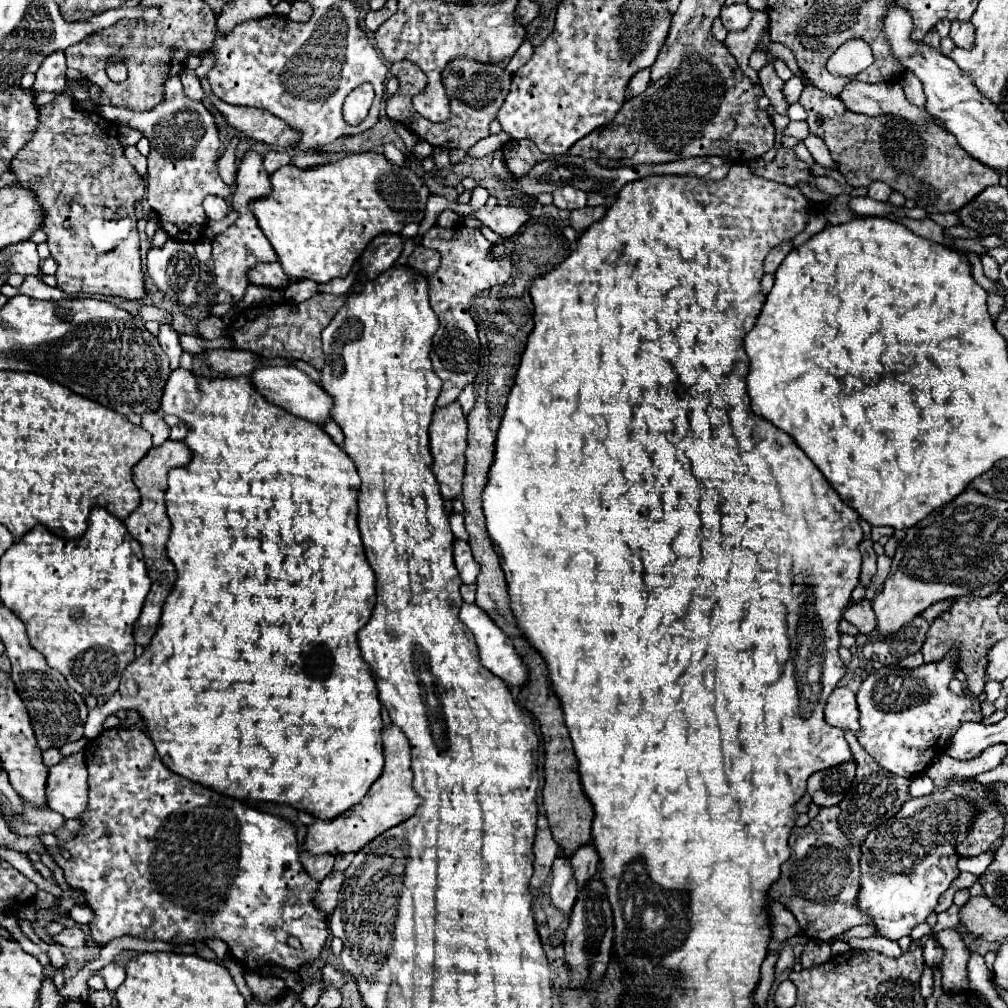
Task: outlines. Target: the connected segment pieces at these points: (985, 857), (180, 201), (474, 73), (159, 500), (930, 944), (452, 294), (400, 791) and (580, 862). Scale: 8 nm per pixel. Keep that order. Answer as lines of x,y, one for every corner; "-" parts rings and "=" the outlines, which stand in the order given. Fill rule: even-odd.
992,850
984,852
984,854
980,854
980,856
974,856
974,858
960,858
960,860
958,860
958,868
980,876
980,874
988,868
988,864
992,862
992,858
994,858
994,852
992,852
=
178,76
169,78
164,84
164,98
148,112
130,112
126,108
116,108
112,104
100,106
100,114
106,120
118,122
140,130
150,140
148,154
148,178
146,178
146,198
148,204
158,212
162,230
178,242
198,242
206,228
206,216
202,202
206,196
214,194
228,198
232,188
224,184
216,170
218,158
218,130
212,114
202,102
190,100
184,93
=
456,58
444,70
444,86
446,86
446,92
450,96
452,116
446,122
434,124
430,120
424,120
412,108
412,96
416,96
426,86
424,72
420,72
420,68
416,64
412,64
410,60
400,60
400,62
392,64
390,74
394,78
398,78
400,88
394,94
394,98
390,98
386,102
388,118
402,122
414,134
418,134
418,138
430,142
434,148
442,148
448,152
456,150
456,148
468,152
478,140
490,136
488,124
496,118
496,112
500,110
500,104
504,104
508,90
510,90
510,74
504,68
500,68
496,64
482,64
482,62
476,62
470,58
=
166,440
162,446
158,448
152,448
136,466
134,466
134,484
136,488
140,490
140,496
142,496
142,502
140,506
124,520
128,532
132,534
132,538
136,538
140,544
142,544
142,550
144,550
144,562
146,562
146,570
148,570
148,576
152,580
152,588
146,596
146,602
144,602
144,608
142,608
142,614
136,622
136,630
134,630
134,640
136,644
140,646
148,646
156,628
158,628
158,622
160,622
160,616
162,616
162,608
164,608
164,602
166,598
172,594
170,590
174,588
176,584
176,570
174,570
174,564
170,562
170,558
166,556
166,542
170,538
170,518
166,514
166,504
164,504
164,494
166,494
166,476
168,476
168,470
172,468
178,468
178,466
184,466
190,462
190,450
184,442
174,442
174,440
=
934,937
928,938
923,950
924,961
928,966
932,966
932,968
934,968
934,966
938,966
938,964
940,964
942,961
942,946
934,940
=
436,224
422,236
422,244
430,244
442,254
440,268
430,276
430,306
440,318
440,328
434,334
430,358
434,372
442,380
442,392
436,404
448,406
458,398
466,384
474,382
480,370
480,340
476,322
470,314
470,302
480,292
506,284
512,276
514,258
492,256
494,244
482,236
480,228
468,228
464,224
456,224
454,228
442,228
=
388,726
382,732
382,740
388,742
388,766
384,766
380,778
370,786
368,794
360,804
350,808
348,812
342,812
340,816
332,820
320,820
314,818
314,822
308,826
304,836
304,852
310,856
338,856
346,852
358,852
364,848
370,840
374,840
384,830
408,820
416,808
422,804
420,796
412,788
412,768
410,768
410,742
402,734
398,726
=
592,844
584,846
584,848
578,848
574,854
572,854
572,866
574,866
574,876
578,880
578,884
586,884
598,870
598,852

